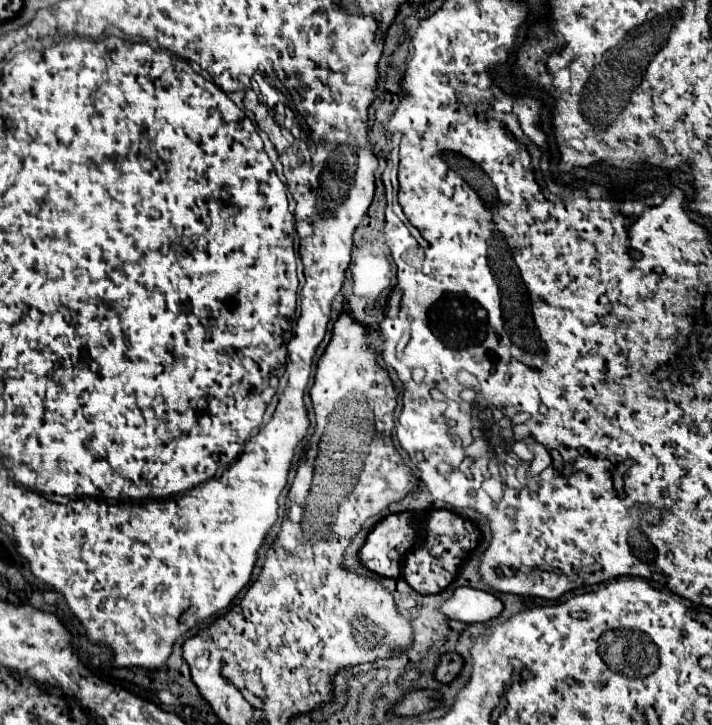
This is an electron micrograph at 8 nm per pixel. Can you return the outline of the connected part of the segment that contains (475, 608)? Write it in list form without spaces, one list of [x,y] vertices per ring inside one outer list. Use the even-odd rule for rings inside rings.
[[[457,588],[455,594],[443,602],[441,612],[461,622],[485,622],[503,612],[503,602],[485,590]]]

